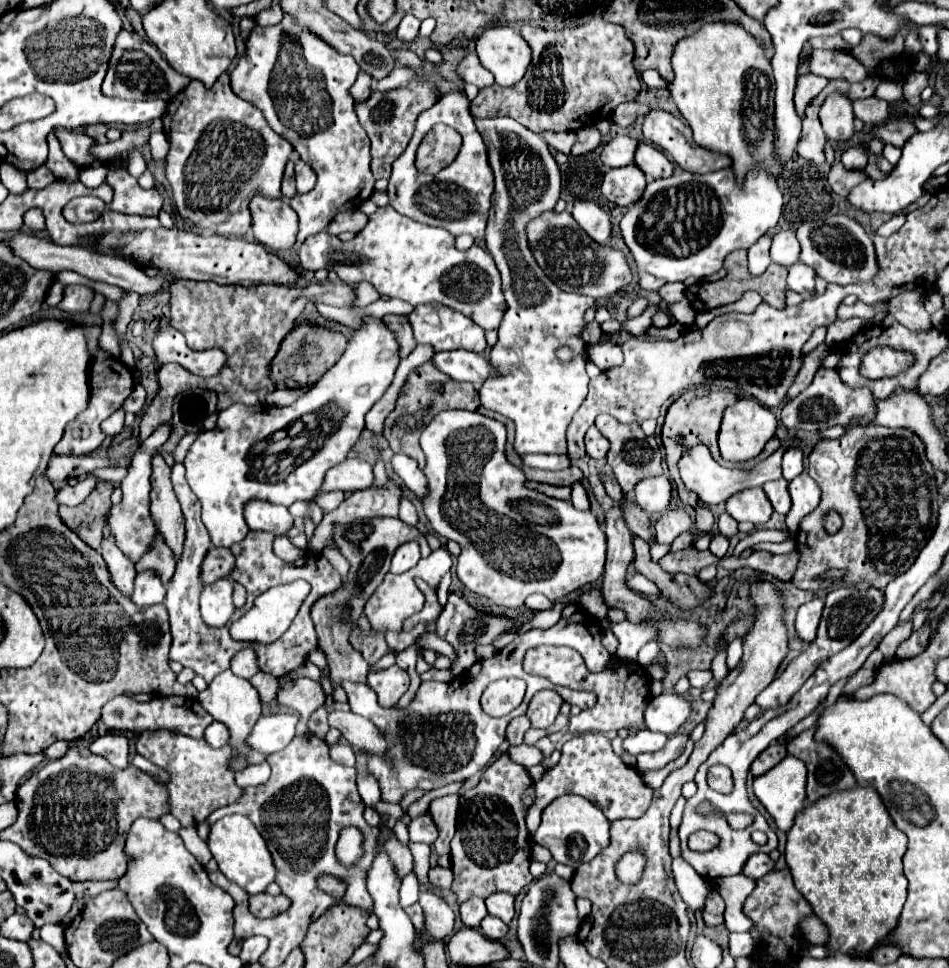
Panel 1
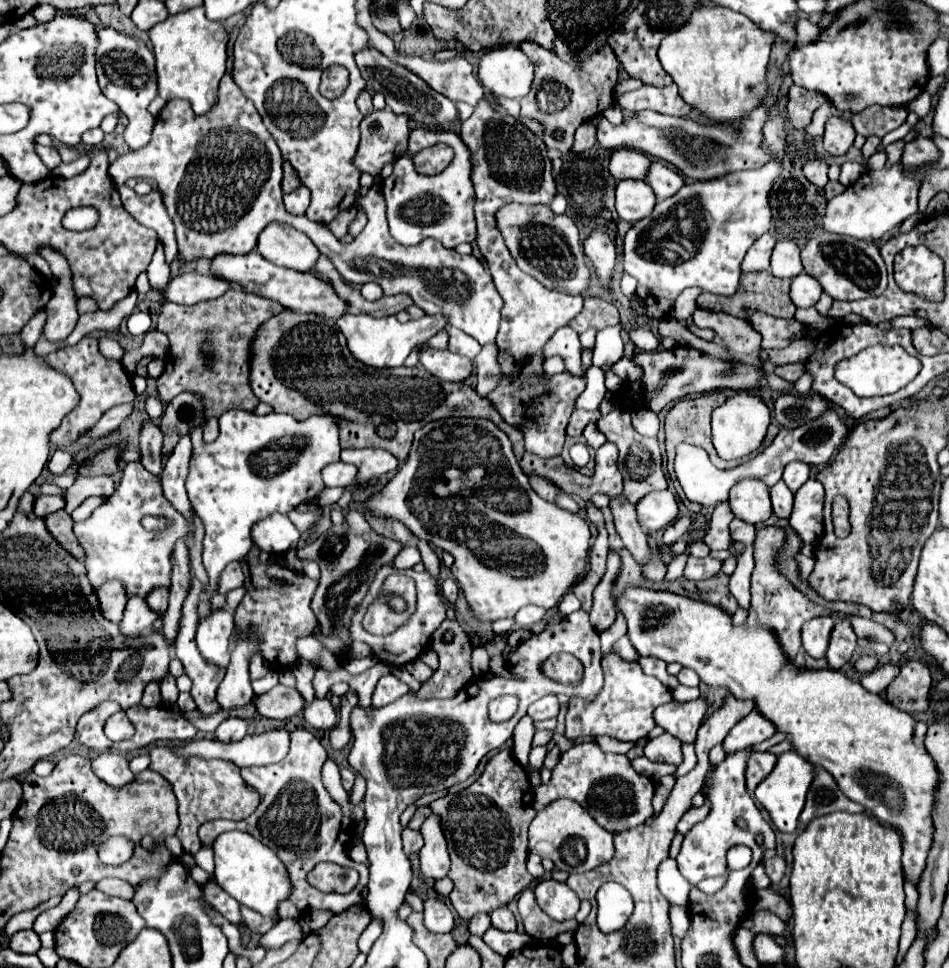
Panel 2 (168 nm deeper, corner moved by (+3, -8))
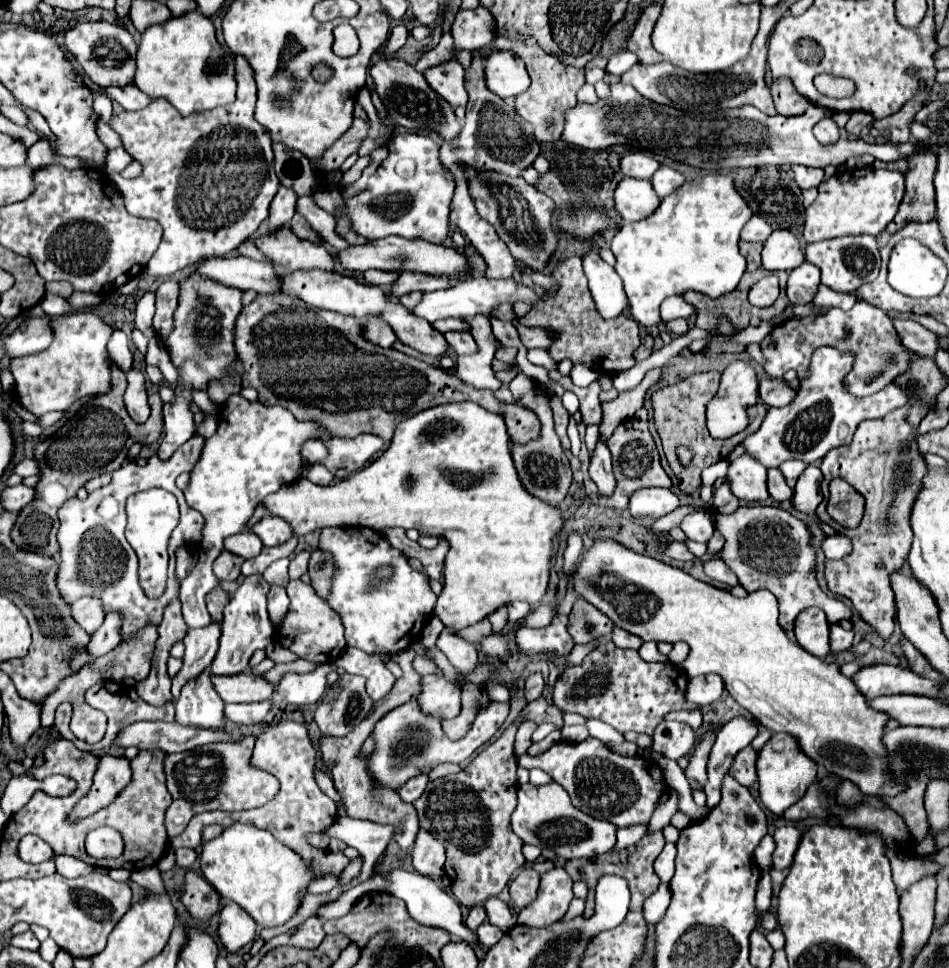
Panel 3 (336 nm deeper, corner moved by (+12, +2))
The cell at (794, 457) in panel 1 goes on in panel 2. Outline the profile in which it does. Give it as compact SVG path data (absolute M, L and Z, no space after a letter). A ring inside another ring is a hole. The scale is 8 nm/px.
M795 460L795 462L787 464L785 470L783 470L783 482L785 482L793 492L797 492L797 490L807 482L807 478L809 478L809 466L807 466L805 462Z

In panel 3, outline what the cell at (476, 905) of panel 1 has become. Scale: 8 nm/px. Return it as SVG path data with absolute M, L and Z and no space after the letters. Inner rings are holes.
M474 906L474 908L470 910L468 918L466 918L466 926L468 926L470 930L476 930L484 920L486 920L486 910L484 910L484 906Z

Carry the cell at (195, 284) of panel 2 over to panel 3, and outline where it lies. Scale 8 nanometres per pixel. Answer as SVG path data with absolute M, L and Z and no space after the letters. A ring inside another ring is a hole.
M212 258L204 260L196 268L206 278L236 286L240 290L256 290L260 294L280 294L280 274L270 262L258 262L252 258Z

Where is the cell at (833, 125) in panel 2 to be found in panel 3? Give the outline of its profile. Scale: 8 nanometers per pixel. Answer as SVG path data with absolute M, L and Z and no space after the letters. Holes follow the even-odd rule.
M824 118L814 126L814 136L820 144L836 144L838 142L838 126L832 118Z

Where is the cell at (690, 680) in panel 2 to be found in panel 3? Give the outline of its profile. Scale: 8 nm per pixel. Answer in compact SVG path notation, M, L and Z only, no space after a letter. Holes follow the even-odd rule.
M676 642L674 648L672 648L672 652L668 654L668 658L670 658L672 664L680 664L680 662L686 660L688 652L690 652L690 646L686 642Z

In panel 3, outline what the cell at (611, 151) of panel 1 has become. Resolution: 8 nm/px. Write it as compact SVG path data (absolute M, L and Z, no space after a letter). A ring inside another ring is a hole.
M630 152L622 158L620 162L624 176L628 178L642 178L642 180L652 180L652 174L660 168L658 160L644 152Z

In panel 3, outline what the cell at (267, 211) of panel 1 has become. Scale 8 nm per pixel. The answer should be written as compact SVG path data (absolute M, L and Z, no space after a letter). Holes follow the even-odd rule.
M292 230L282 234L262 234L256 238L256 246L276 264L282 272L294 270L334 270L334 258L322 244L298 238Z

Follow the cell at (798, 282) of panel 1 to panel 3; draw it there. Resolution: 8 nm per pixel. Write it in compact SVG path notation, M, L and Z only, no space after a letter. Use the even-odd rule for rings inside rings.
M804 262L790 272L788 298L794 306L810 304L818 292L818 286L820 286L820 270L814 264Z

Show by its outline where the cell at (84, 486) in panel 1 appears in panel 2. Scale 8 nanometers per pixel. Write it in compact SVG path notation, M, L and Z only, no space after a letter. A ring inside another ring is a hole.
M37 496L35 498L35 510L37 510L37 516L41 516L41 518L49 516L51 512L63 510L63 508L65 508L63 496Z

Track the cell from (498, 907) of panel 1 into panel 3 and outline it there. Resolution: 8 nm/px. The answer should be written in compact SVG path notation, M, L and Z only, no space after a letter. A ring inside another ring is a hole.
M490 898L486 904L486 914L488 914L488 922L498 926L500 930L510 930L512 926L516 926L516 912L510 904L502 902L500 898Z

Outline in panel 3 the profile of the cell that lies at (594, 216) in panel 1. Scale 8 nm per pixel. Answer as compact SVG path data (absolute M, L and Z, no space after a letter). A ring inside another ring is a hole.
M592 248L582 260L598 314L606 320L620 316L628 308L628 298L616 270L600 260L598 248Z

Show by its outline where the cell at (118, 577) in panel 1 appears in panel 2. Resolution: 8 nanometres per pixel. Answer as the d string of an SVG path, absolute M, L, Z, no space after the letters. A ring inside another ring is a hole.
M119 580L105 582L97 590L97 598L99 598L99 604L101 604L105 616L109 616L109 620L119 622L123 618L123 610L125 610L125 604L127 604L127 594L125 594L125 586Z

